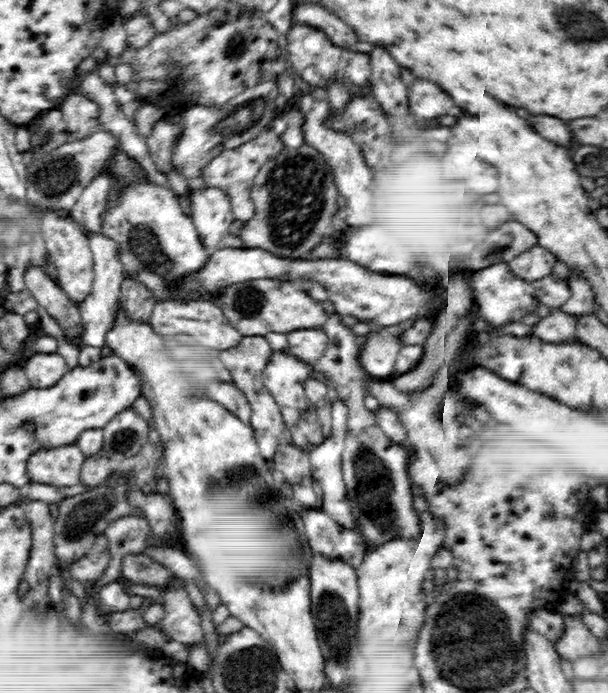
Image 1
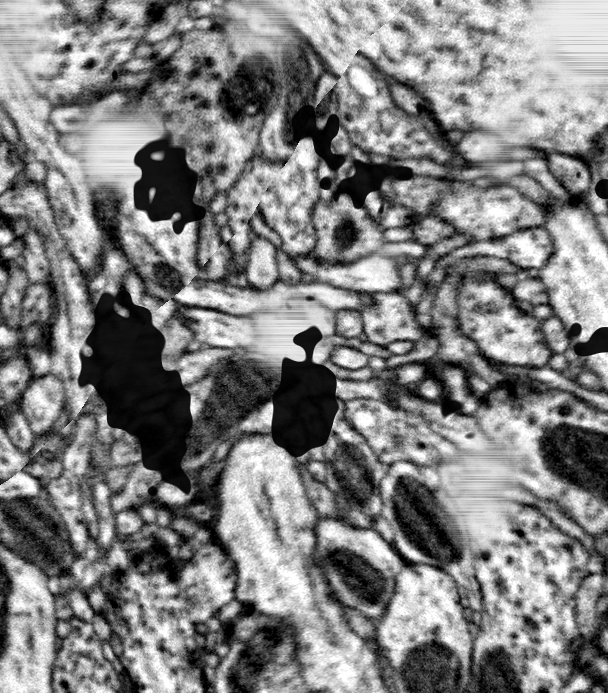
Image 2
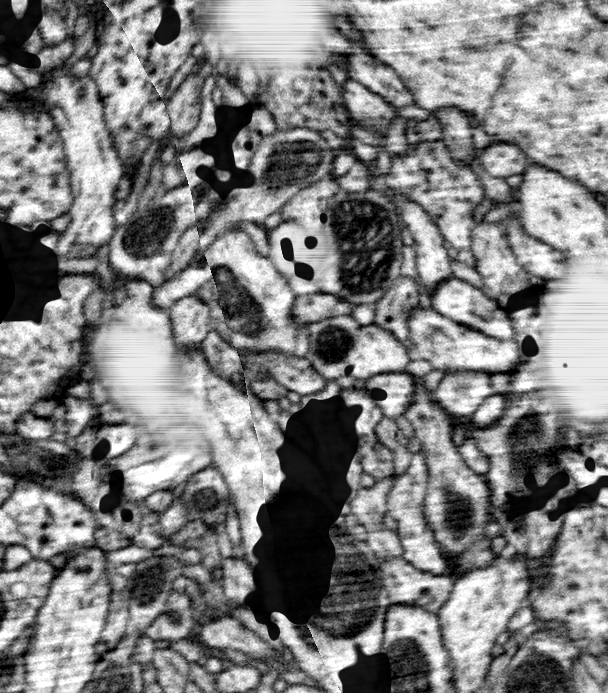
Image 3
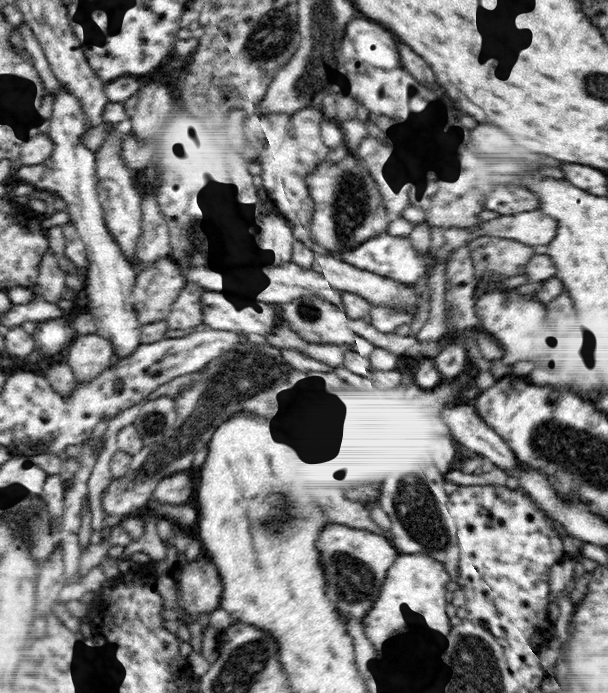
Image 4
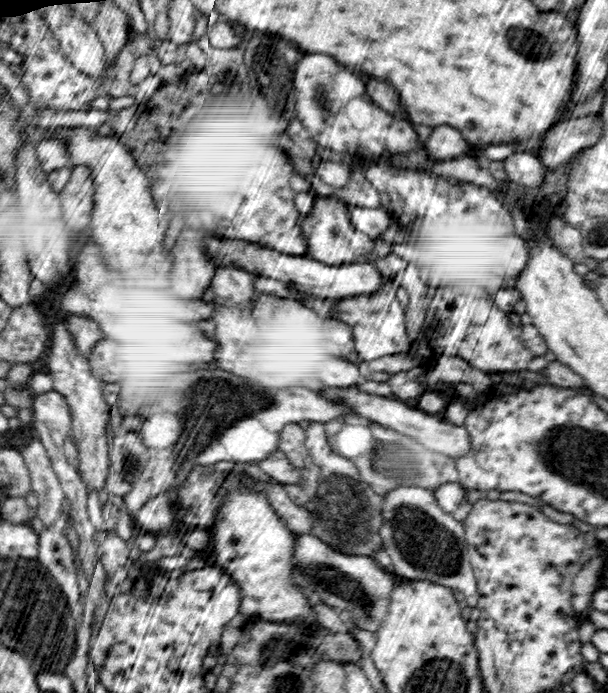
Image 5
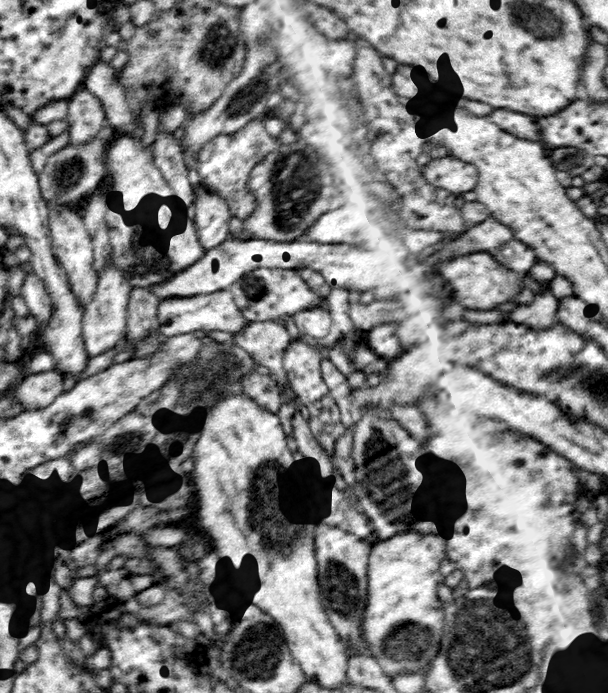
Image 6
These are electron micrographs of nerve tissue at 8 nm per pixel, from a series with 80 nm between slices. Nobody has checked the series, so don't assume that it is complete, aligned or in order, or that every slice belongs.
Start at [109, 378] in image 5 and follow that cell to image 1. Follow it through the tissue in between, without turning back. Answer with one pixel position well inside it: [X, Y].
[97, 312]

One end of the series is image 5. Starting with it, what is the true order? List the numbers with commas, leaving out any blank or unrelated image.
5, 2, 4, 6, 1, 3

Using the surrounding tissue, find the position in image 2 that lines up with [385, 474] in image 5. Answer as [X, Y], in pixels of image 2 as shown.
[393, 457]

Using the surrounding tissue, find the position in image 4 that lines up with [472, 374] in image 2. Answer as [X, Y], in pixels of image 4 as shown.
[473, 363]

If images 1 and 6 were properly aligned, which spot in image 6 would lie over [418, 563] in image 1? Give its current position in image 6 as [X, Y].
[427, 570]

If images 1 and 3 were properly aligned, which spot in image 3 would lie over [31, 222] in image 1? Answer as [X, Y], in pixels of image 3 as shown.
[112, 286]

